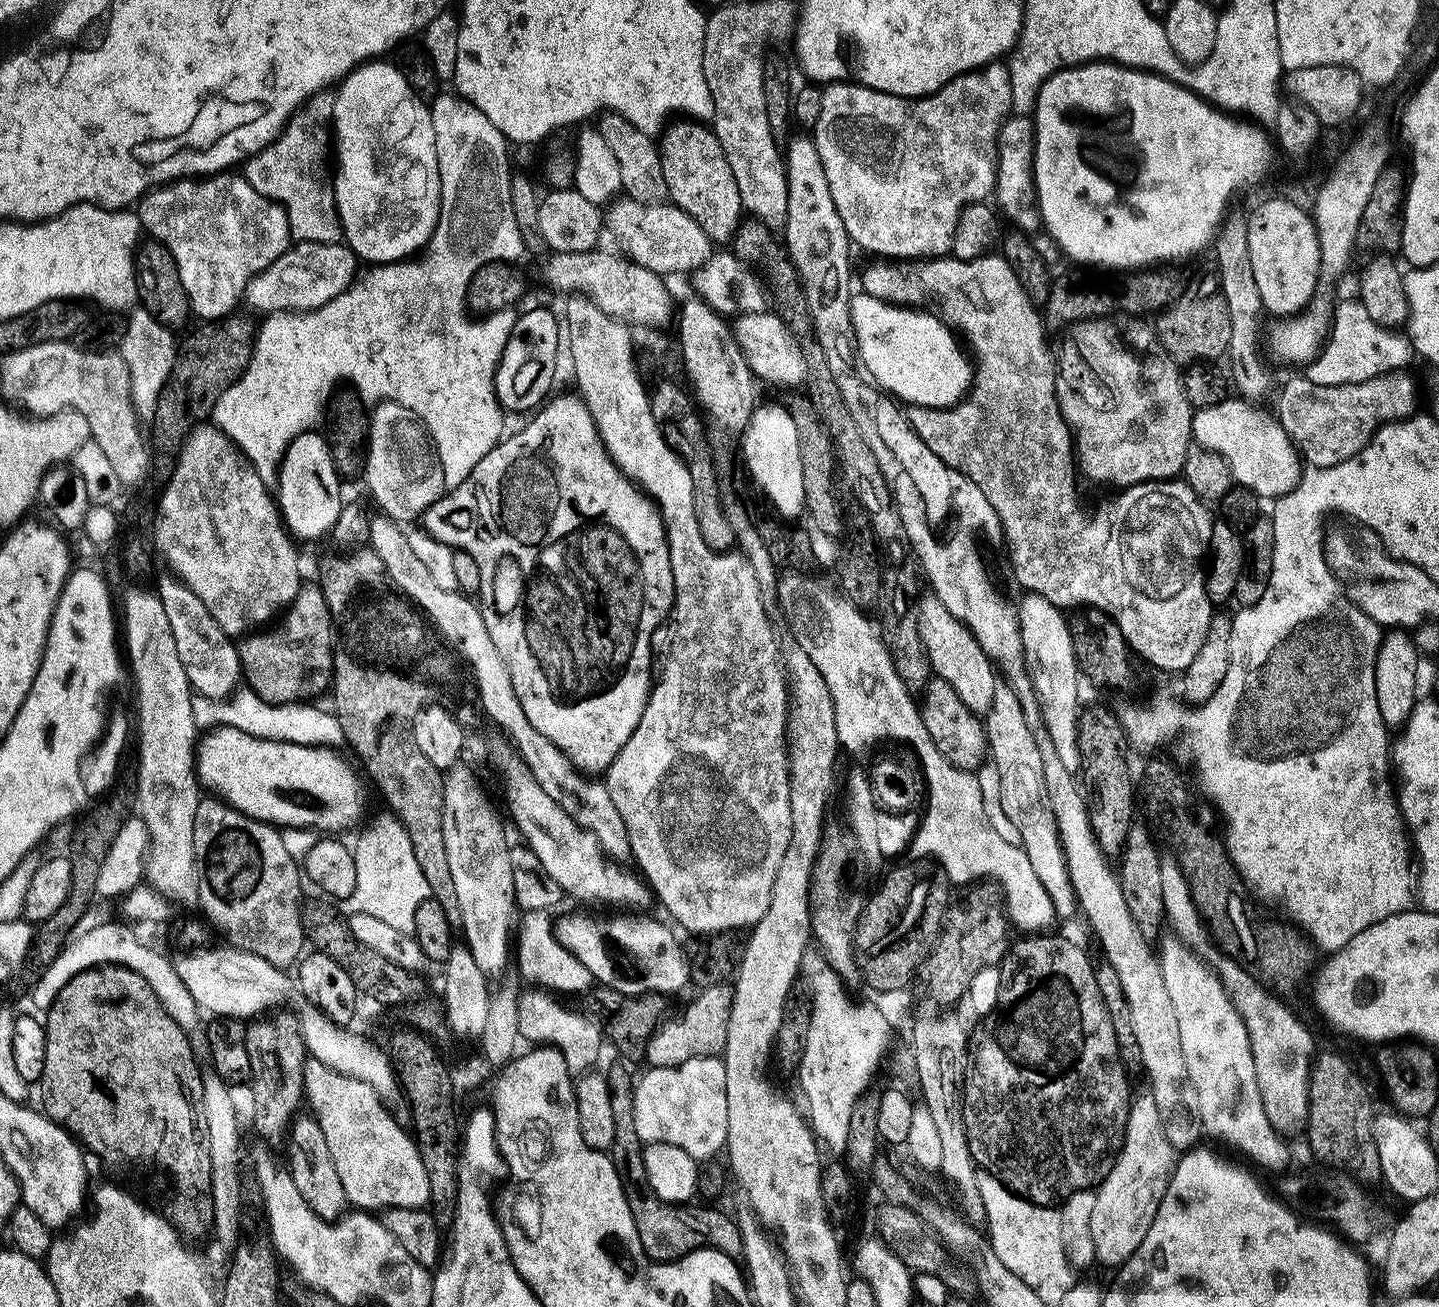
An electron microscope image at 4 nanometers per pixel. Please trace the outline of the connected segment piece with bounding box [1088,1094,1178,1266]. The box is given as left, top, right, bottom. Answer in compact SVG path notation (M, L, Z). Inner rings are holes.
M1145 1094L1131 1101L1128 1109L1128 1125L1124 1131L1124 1145L1116 1155L1114 1166L1095 1189L1096 1201L1090 1214L1088 1229L1092 1235L1092 1255L1104 1264L1119 1266L1125 1264L1142 1246L1146 1230L1154 1222L1156 1208L1172 1169L1176 1166L1178 1152L1167 1140L1160 1107L1151 1094ZM1149 1168L1152 1172L1147 1172Z

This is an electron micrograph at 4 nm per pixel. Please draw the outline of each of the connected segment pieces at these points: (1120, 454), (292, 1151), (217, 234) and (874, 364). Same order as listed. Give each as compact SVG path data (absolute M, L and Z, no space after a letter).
M1135 317L1127 318L1103 318L1104 329L1097 343L1090 341L1089 337L1082 336L1076 340L1068 341L1064 348L1055 353L1054 363L1055 372L1055 392L1059 402L1059 409L1063 415L1065 423L1068 425L1071 439L1073 441L1073 459L1077 471L1081 474L1100 484L1110 484L1115 488L1123 490L1136 484L1143 484L1151 481L1169 481L1175 479L1184 468L1185 458L1192 444L1192 413L1193 407L1187 402L1184 387L1182 385L1182 376L1177 365L1171 363L1169 359L1156 356L1150 352L1149 347L1152 342L1155 343L1156 334L1151 325L1146 326L1140 320L1134 320Z
M311 1114L299 1116L297 1115L291 1121L286 1133L288 1173L292 1176L294 1186L298 1186L298 1194L302 1194L302 1198L308 1203L308 1208L314 1210L314 1214L318 1214L324 1220L337 1219L345 1213L346 1199L334 1164L331 1162L330 1152L326 1148L326 1139L323 1137L315 1116Z
M225 170L203 178L181 178L165 183L163 186L157 186L144 193L138 201L138 215L140 217L140 227L143 229L153 241L161 244L165 250L173 256L173 262L176 263L178 270L178 278L182 282L182 286L188 295L187 307L190 309L193 317L201 316L202 319L208 320L204 322L216 322L219 316L224 316L237 303L241 303L244 295L244 288L251 282L258 273L264 272L266 266L270 266L288 247L293 243L294 234L288 228L288 216L284 213L284 209L278 204L266 199L262 194L258 194L258 190L254 190L254 186L250 186L250 182L244 180L243 175L236 174L231 176L231 171Z
M857 291L848 301L848 313L852 319L852 339L856 341L856 355L863 371L871 377L876 387L897 401L917 408L947 410L961 403L974 383L974 368L970 363L969 353L964 353L960 349L960 344L956 341L957 333L939 315L936 317L928 312L915 312L912 308L915 307L879 300L870 294Z

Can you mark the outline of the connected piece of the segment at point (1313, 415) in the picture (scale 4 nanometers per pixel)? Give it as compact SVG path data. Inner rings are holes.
M1404 370L1381 372L1357 384L1315 384L1307 378L1292 380L1276 400L1276 412L1280 415L1277 416L1278 423L1286 435L1292 437L1307 463L1309 460L1309 465L1329 468L1365 448L1381 424L1407 418L1417 411L1418 384L1416 386L1406 373ZM1312 440L1316 444L1324 443L1328 452L1319 456Z

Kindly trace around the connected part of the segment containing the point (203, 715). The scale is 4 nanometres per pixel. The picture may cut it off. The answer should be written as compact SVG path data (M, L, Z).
M250 690L246 694L235 693L227 700L216 703L204 696L193 697L191 712L198 726L204 724L220 725L242 730L250 736L265 740L290 741L292 744L331 747L340 744L342 732L334 713L324 712L318 708L306 708L304 704L288 702L282 706L274 706L263 700L257 693Z

